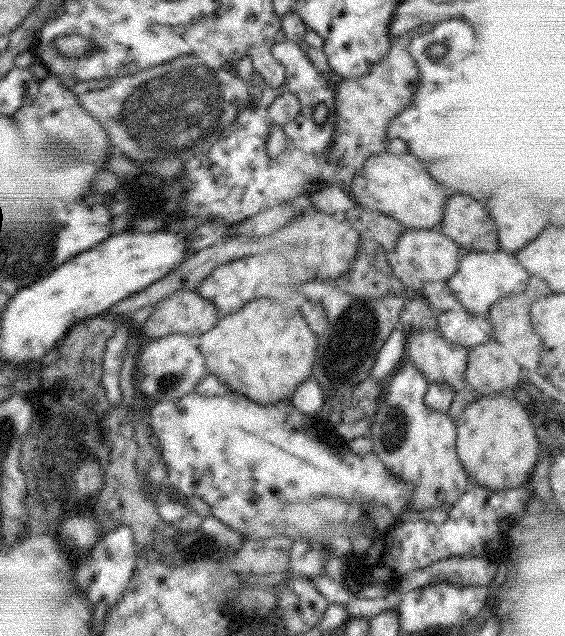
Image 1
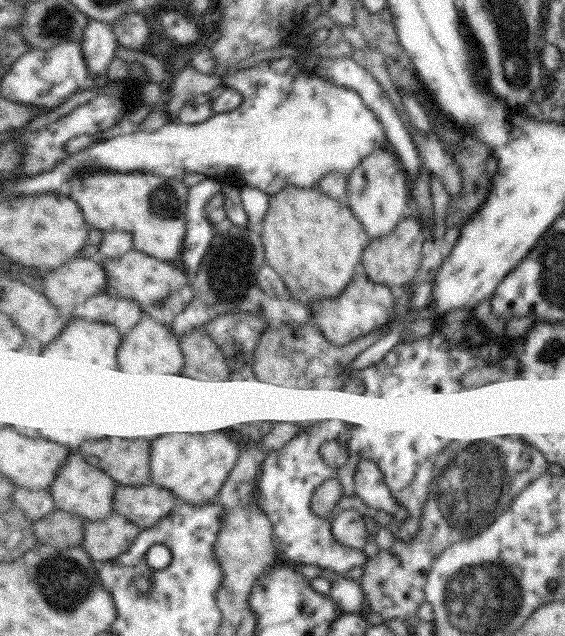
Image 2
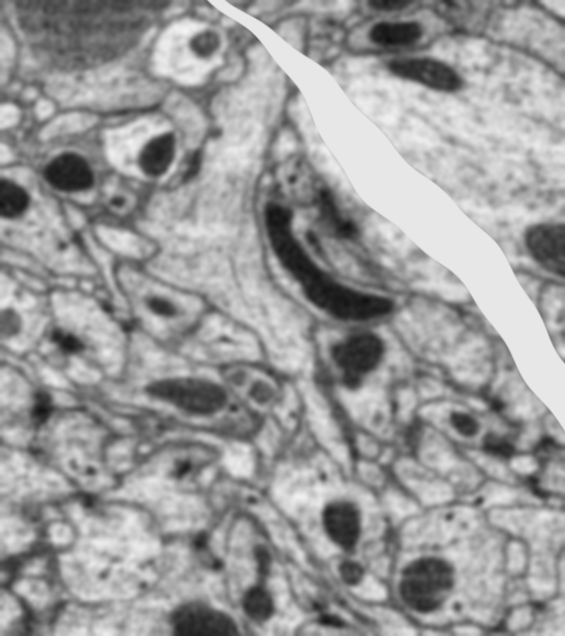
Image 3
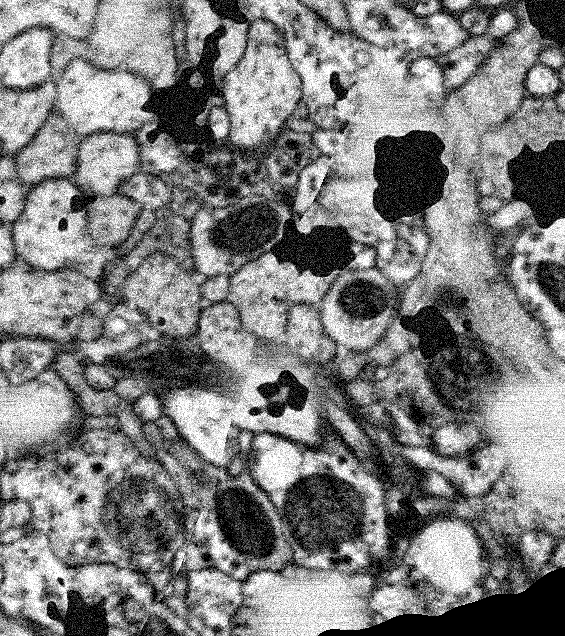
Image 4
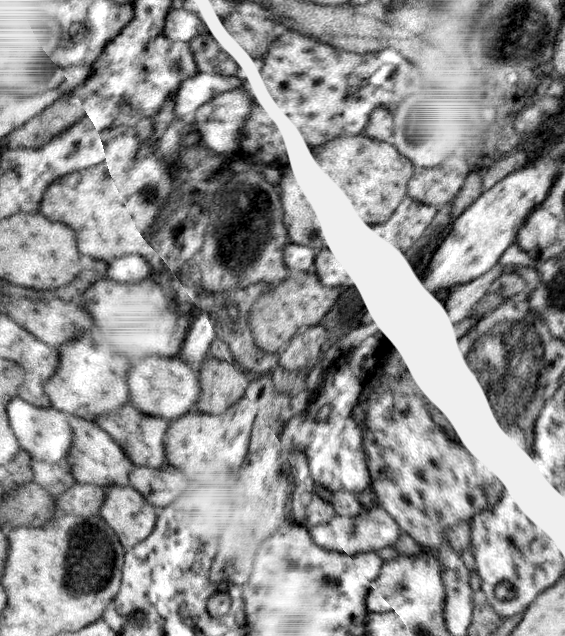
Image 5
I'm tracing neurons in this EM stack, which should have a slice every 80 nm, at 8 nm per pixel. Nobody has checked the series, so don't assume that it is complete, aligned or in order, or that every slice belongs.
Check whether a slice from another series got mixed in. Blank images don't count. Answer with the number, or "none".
3

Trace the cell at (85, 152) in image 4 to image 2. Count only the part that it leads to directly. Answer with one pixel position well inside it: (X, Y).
(151, 352)

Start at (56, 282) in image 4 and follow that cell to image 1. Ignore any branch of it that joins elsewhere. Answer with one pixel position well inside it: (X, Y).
(362, 105)

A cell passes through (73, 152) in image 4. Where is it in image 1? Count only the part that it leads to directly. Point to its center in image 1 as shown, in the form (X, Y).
(465, 222)

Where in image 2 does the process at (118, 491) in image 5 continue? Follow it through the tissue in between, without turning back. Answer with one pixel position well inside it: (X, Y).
(107, 540)

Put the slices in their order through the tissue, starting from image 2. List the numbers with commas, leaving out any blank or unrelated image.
2, 1, 5, 4

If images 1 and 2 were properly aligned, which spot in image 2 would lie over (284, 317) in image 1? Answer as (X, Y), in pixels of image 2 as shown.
(301, 278)

